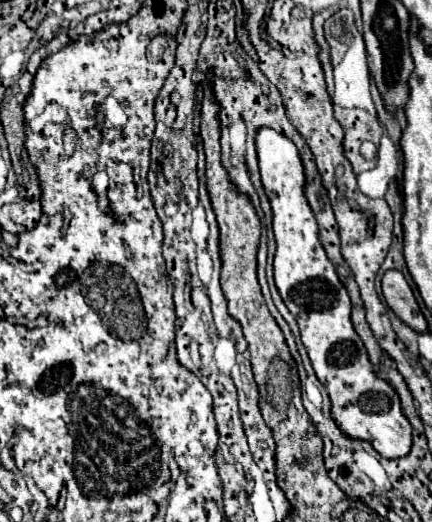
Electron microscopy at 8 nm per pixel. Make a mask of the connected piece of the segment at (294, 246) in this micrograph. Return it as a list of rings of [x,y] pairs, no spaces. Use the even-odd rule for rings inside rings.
[[[260,127],[260,131],[256,131],[256,153],[260,161],[262,185],[272,207],[272,229],[276,237],[274,281],[284,305],[298,321],[300,337],[316,377],[328,391],[332,419],[346,437],[370,443],[380,457],[404,457],[412,445],[412,427],[402,415],[396,391],[374,375],[366,349],[352,327],[350,297],[340,283],[334,265],[326,257],[326,251],[318,239],[316,219],[302,193],[304,167],[298,149],[278,131]]]

